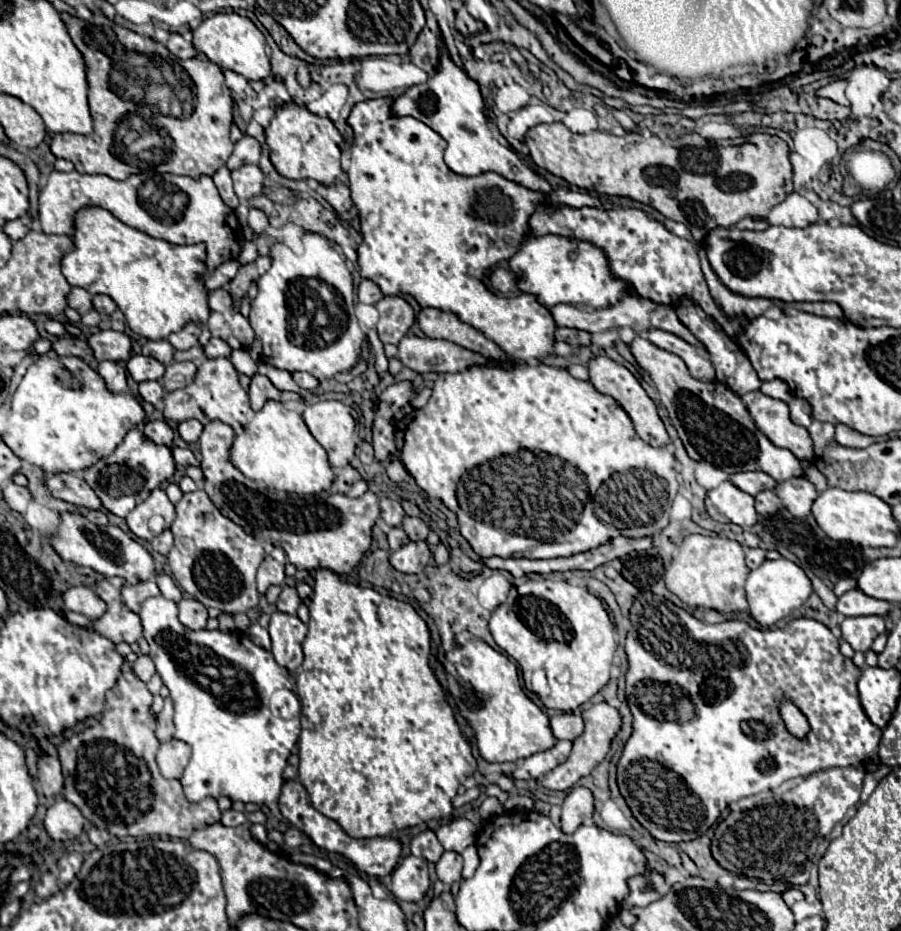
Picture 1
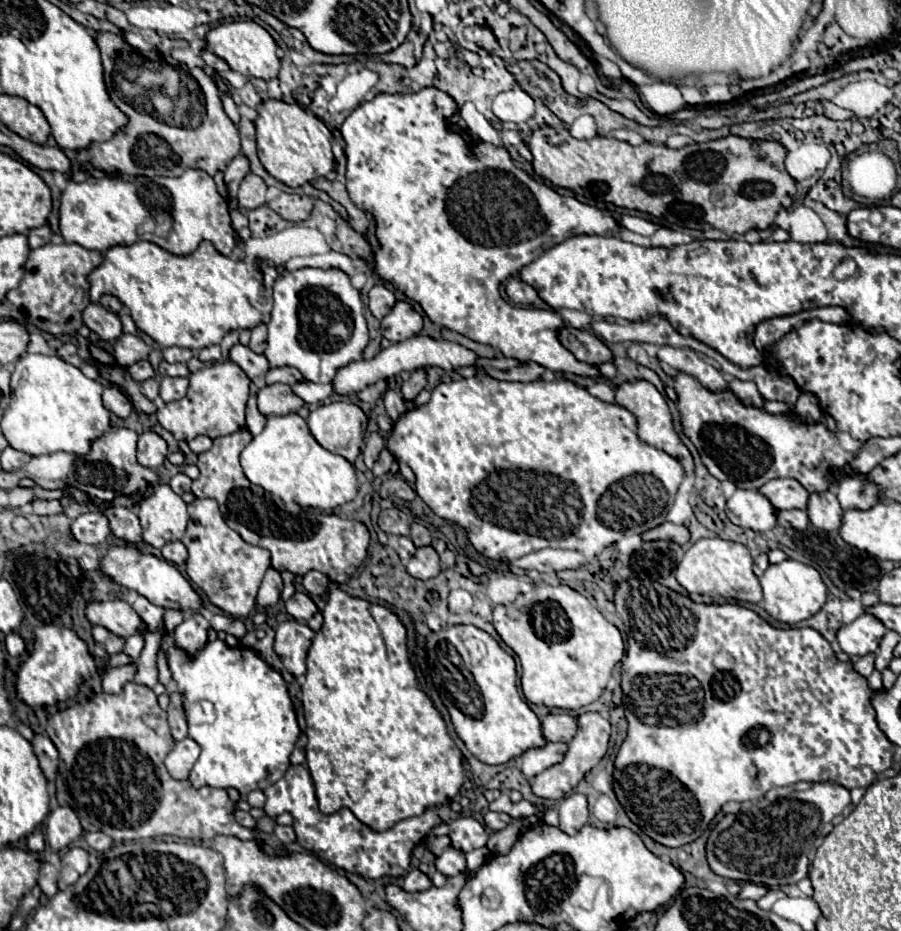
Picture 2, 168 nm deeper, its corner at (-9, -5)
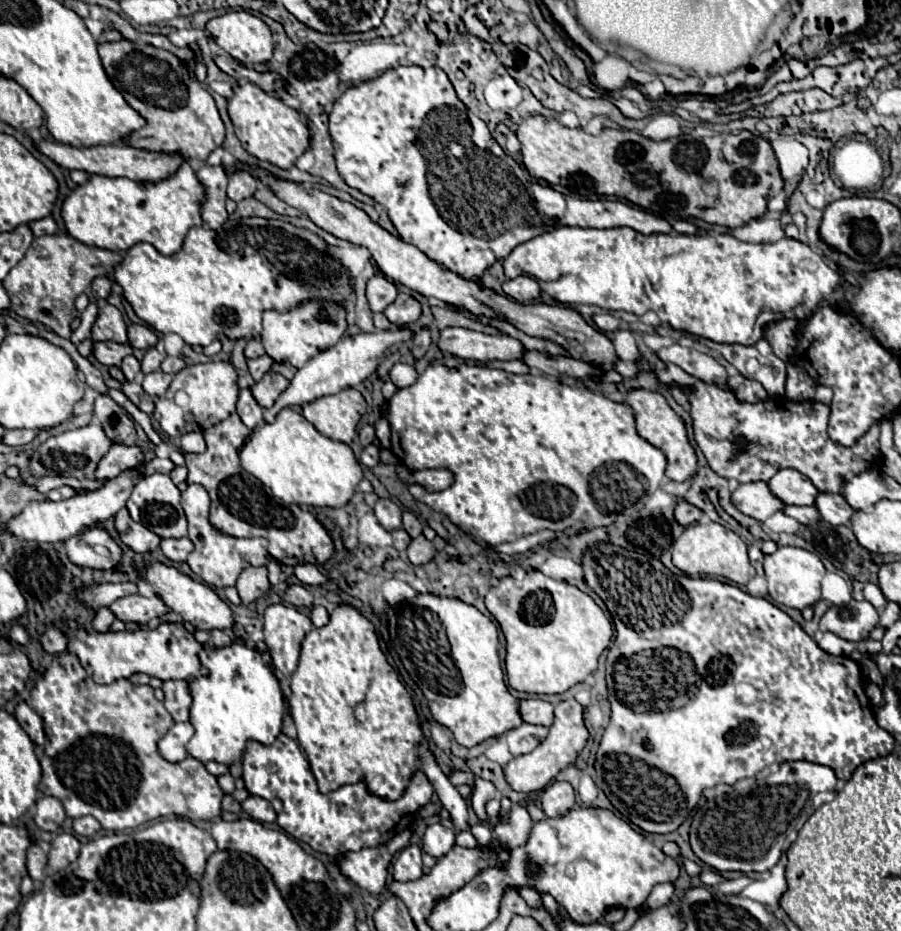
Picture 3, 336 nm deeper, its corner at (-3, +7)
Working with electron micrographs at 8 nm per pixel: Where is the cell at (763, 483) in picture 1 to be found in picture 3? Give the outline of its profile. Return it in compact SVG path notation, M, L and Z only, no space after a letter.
M789 468L777 472L767 484L777 498L781 498L785 504L795 506L813 506L819 494L819 490L805 474Z

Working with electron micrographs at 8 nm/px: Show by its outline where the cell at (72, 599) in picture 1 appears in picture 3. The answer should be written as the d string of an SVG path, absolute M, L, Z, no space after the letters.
M133 594L133 596L115 600L111 604L111 610L123 622L141 622L141 624L147 624L151 618L159 618L171 612L171 608L165 606L165 602L159 596L145 598L141 594Z

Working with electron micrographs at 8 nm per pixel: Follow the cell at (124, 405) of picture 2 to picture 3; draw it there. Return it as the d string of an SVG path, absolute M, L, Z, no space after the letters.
M107 394L97 396L95 400L95 412L93 416L97 418L97 422L101 424L101 428L105 428L105 434L109 436L111 444L125 444L125 446L133 446L137 442L137 434L135 434L135 424L129 418L129 414L125 412L125 408L121 408L115 400L111 400Z

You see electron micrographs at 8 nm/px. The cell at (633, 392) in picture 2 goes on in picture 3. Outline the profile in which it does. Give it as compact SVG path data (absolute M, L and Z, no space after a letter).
M631 390L627 394L627 404L633 408L635 414L635 422L637 422L637 432L641 438L645 438L649 444L653 444L655 448L659 448L665 458L667 458L667 468L665 468L665 476L673 482L685 482L691 480L697 474L697 456L693 446L687 440L687 428L681 416L677 416L671 406L667 404L667 400L657 394L657 392L649 392L649 390Z

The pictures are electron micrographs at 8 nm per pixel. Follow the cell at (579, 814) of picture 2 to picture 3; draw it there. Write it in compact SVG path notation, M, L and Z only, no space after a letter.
M551 782L541 792L541 806L549 818L559 818L575 806L575 790L569 782Z

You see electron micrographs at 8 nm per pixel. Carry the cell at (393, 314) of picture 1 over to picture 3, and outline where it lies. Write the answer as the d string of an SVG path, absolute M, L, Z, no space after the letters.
M399 294L397 300L389 304L389 308L385 310L385 316L389 318L391 324L401 328L415 322L421 316L421 304L409 294Z

